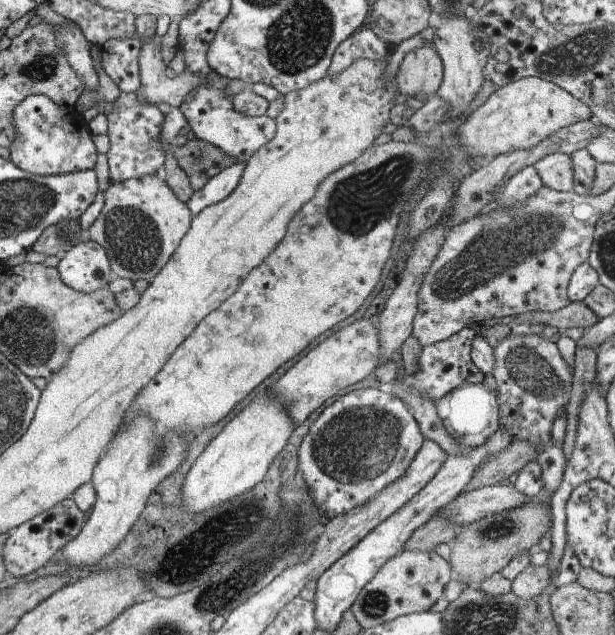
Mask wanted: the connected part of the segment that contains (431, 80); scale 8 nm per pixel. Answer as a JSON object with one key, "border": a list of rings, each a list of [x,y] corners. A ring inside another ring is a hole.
{"border":[[[434,45],[409,51],[399,65],[395,78],[404,95],[431,95],[443,83],[444,64]]]}

